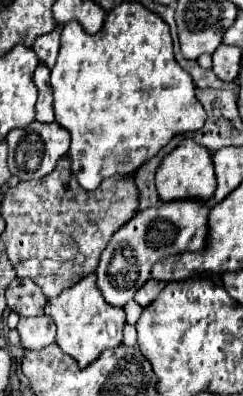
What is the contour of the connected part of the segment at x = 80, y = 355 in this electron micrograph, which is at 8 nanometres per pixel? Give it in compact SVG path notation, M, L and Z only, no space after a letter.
M88 273L78 283L64 289L56 299L50 299L46 303L46 315L50 315L58 327L56 343L60 345L60 349L64 349L64 353L74 357L80 367L90 365L104 349L120 345L122 329L126 325L124 309L112 307L104 301L96 279L96 273Z

